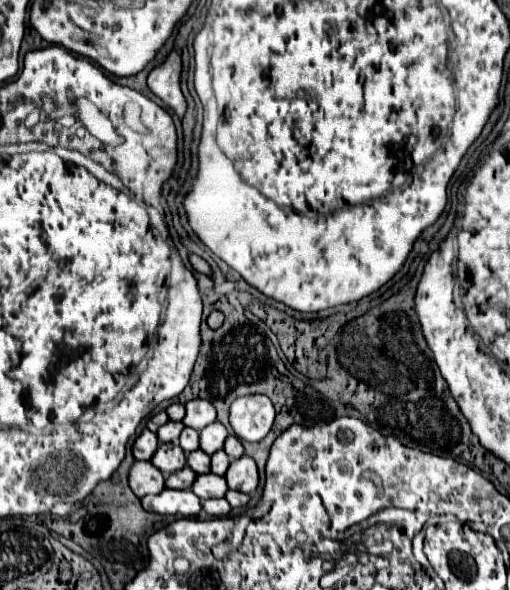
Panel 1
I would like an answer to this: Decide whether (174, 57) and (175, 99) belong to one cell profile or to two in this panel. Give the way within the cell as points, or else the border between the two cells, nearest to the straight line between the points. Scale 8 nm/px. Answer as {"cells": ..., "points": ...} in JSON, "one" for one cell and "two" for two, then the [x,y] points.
{"cells":"one","points":[[173,78]]}

